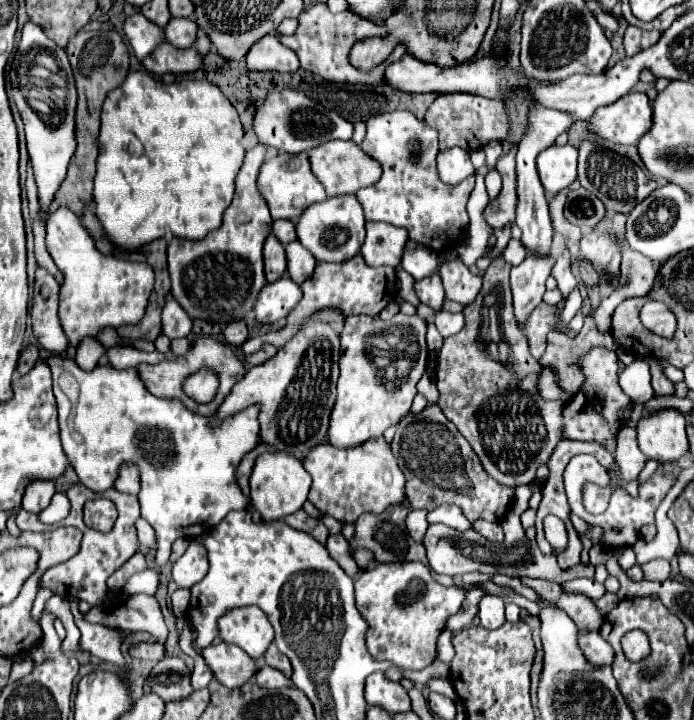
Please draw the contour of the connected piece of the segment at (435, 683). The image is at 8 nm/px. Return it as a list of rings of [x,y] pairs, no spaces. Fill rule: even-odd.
[[[431,678],[431,680],[427,682],[427,686],[429,686],[431,692],[439,692],[439,694],[443,694],[443,696],[449,696],[449,698],[453,698],[453,700],[459,700],[459,696],[457,696],[451,680],[447,680],[447,678]]]

